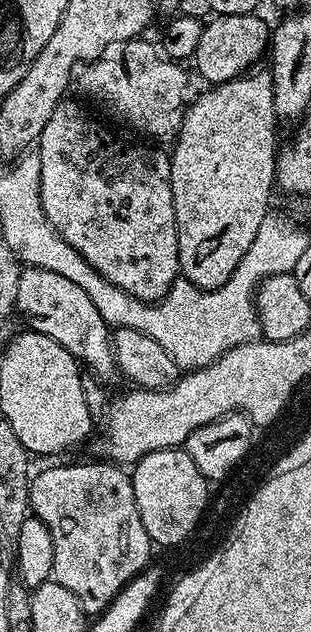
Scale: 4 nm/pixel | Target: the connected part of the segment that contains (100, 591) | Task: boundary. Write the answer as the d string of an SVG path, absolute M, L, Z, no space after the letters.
M114 462L102 463L59 464L44 472L36 471L30 482L30 511L49 526L53 538L53 579L65 590L73 590L87 614L106 611L125 585L148 566L153 551L145 522L141 522L137 510L130 475Z

